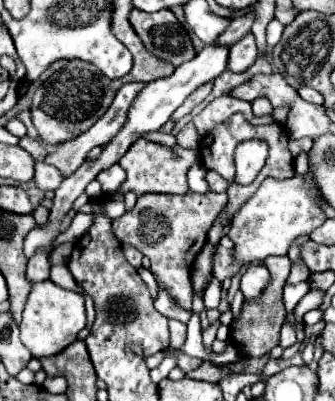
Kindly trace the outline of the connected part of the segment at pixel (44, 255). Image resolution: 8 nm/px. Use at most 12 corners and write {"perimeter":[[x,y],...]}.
{"perimeter":[[48,249],[28,261],[26,279],[30,285],[48,279]]}

